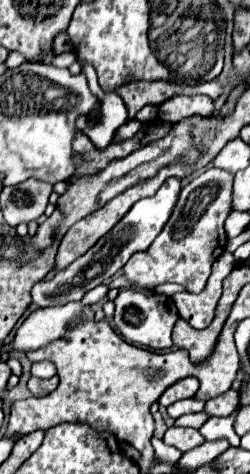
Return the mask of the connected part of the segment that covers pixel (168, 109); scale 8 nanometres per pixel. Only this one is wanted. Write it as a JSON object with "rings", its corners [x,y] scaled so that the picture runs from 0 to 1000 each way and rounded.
{"rings":[[[692,203],[636,224],[636,241],[644,241],[636,249],[676,262],[700,262],[764,241],[836,245],[844,236],[852,236],[852,219],[836,203]]]}

